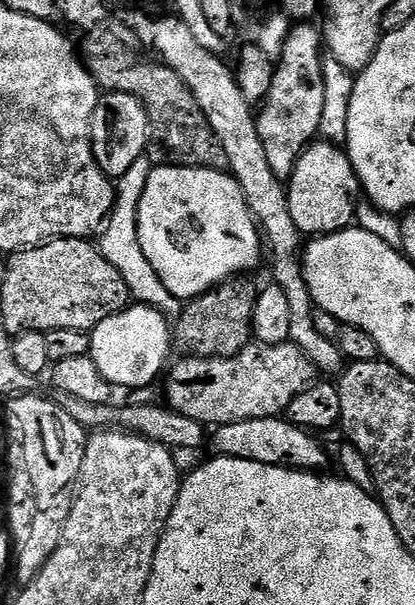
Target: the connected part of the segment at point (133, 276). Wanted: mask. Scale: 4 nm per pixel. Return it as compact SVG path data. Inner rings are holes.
M136 156L131 162L129 171L125 171L125 175L118 178L117 196L110 216L98 234L97 244L101 255L109 263L113 263L113 267L117 267L121 279L125 279L128 294L136 302L152 305L154 309L159 310L168 318L175 319L181 312L181 302L167 290L165 283L161 283L149 259L145 259L145 251L141 251L141 243L137 235L137 211L141 203L141 195L145 191L145 183L149 183L152 168L152 162L149 163L145 158Z

